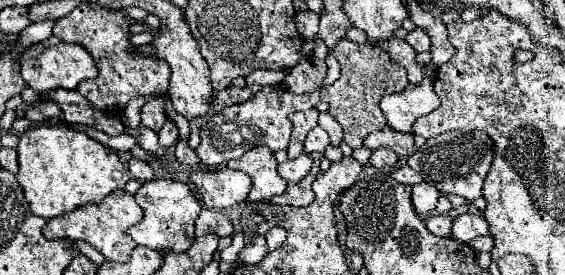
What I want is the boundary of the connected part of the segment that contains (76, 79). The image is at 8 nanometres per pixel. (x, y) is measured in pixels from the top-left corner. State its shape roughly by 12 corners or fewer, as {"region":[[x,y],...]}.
{"region":[[57,37],[23,53],[21,77],[37,93],[97,77],[81,45]]}

